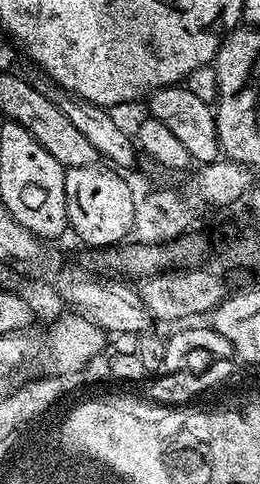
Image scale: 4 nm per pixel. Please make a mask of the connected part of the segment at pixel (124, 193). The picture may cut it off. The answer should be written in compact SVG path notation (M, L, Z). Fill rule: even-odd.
M97 162L90 166L78 166L65 171L66 210L68 227L92 250L103 250L119 245L131 233L137 197L115 167ZM125 235L125 236L124 236ZM124 236L124 237L123 237Z

